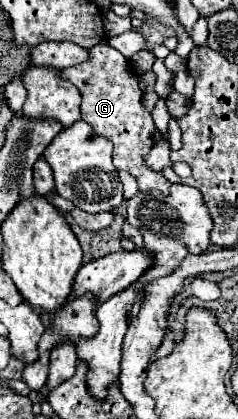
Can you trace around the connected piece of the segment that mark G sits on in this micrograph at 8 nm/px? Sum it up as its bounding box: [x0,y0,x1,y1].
[61,39,171,195]

